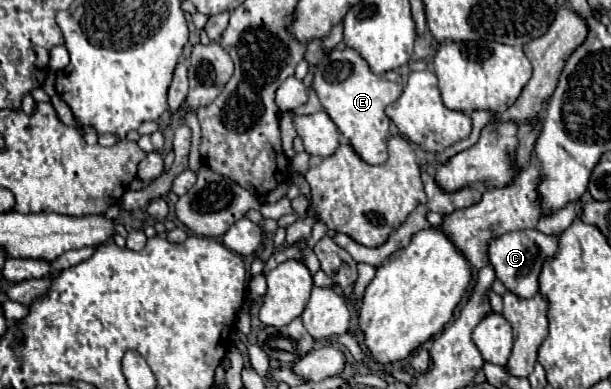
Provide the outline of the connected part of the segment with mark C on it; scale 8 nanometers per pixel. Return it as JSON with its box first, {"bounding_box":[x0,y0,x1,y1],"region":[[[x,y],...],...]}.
{"bounding_box":[488,230,558,298],"region":[[[520,230],[496,238],[488,248],[488,258],[496,270],[496,278],[506,286],[506,290],[512,290],[512,294],[520,294],[520,298],[532,298],[538,292],[538,274],[542,262],[550,258],[556,248],[558,236],[546,236],[538,230]]]}

